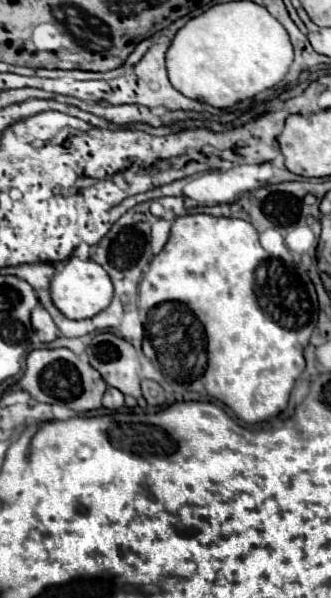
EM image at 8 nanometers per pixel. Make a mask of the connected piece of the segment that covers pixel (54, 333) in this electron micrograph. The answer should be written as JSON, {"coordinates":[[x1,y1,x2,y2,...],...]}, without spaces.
{"coordinates":[[36,307,32,311,32,329,42,343,50,343,58,337,58,327,54,325,52,317,48,315,48,311,44,307]]}

